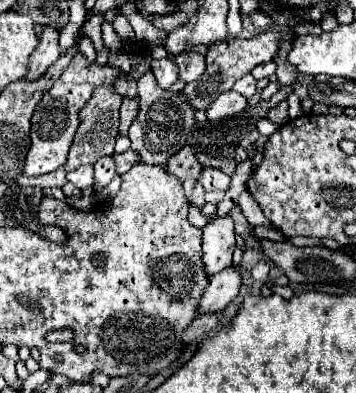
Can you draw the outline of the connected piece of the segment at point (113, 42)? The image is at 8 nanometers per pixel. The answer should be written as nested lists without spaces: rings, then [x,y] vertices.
[[[108,21],[102,23],[102,39],[104,39],[104,43],[106,43],[112,51],[118,51],[118,49],[120,49],[120,37],[118,37],[118,33],[112,29],[112,23],[108,23]]]

